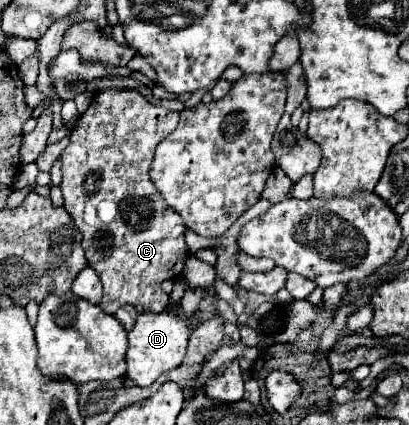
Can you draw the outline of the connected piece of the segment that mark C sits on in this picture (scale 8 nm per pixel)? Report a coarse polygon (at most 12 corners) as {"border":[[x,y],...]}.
{"border":[[98,92],[62,152],[98,306],[164,312],[190,256],[148,180],[178,112]]}

